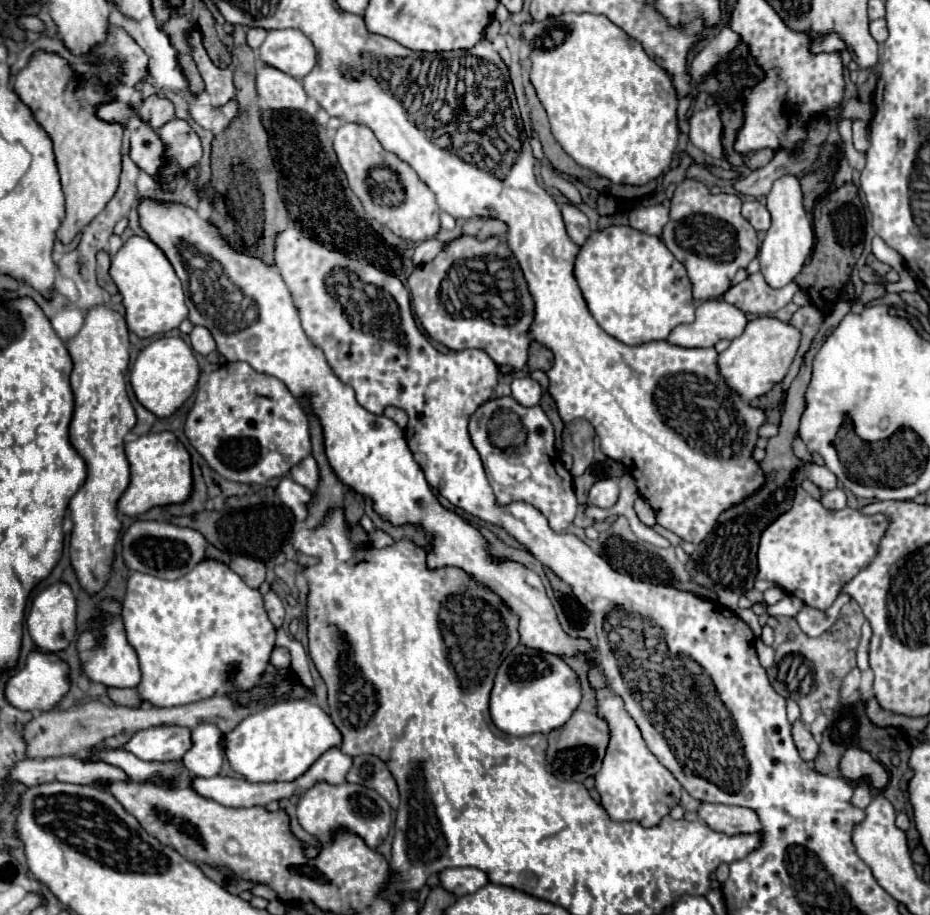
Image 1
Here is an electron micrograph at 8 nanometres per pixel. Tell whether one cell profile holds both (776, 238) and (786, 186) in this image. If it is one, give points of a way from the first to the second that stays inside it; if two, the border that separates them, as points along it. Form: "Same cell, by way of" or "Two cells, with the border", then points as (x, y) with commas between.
Same cell, by way of (793, 216)

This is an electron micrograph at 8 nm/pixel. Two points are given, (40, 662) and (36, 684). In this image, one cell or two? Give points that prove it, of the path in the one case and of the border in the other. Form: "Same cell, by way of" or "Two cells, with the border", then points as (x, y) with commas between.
Same cell, by way of (36, 673)

